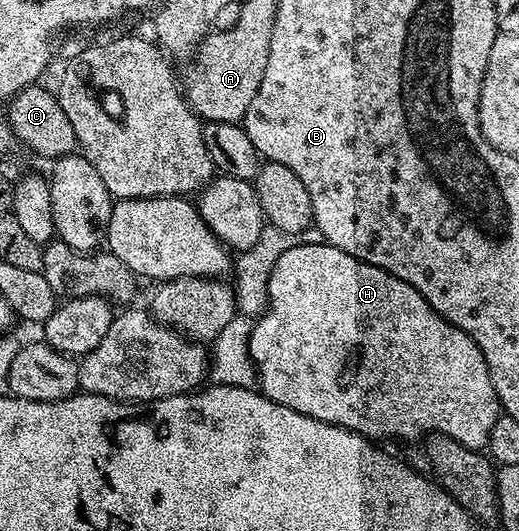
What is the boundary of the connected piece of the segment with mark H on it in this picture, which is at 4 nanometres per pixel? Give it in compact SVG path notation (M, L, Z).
M324 241L317 243L297 244L293 248L289 248L287 252L282 253L281 258L274 265L272 275L268 280L268 304L267 309L254 319L251 327L251 335L248 338L248 352L251 353L252 363L255 365L255 370L258 374L257 386L258 389L268 398L277 404L285 404L285 408L293 408L293 412L301 412L305 416L309 416L313 420L321 420L325 424L333 424L340 426L346 430L357 432L361 436L372 440L383 440L379 438L419 438L430 436L434 433L444 434L453 440L457 440L461 444L465 444L465 448L470 450L482 451L486 447L489 440L489 432L493 432L493 424L497 424L501 413L499 397L493 388L493 380L489 380L489 368L485 364L485 356L481 356L481 348L477 348L477 344L473 344L473 340L465 332L461 332L461 328L457 328L453 324L449 324L449 320L445 320L437 313L431 305L425 300L425 296L421 296L421 292L417 292L417 288L413 288L409 284L405 284L405 280L401 280L397 276L393 276L389 272L385 272L381 268L377 268L373 264L365 264L357 256L349 256L349 252L341 252L341 248L329 246Z

